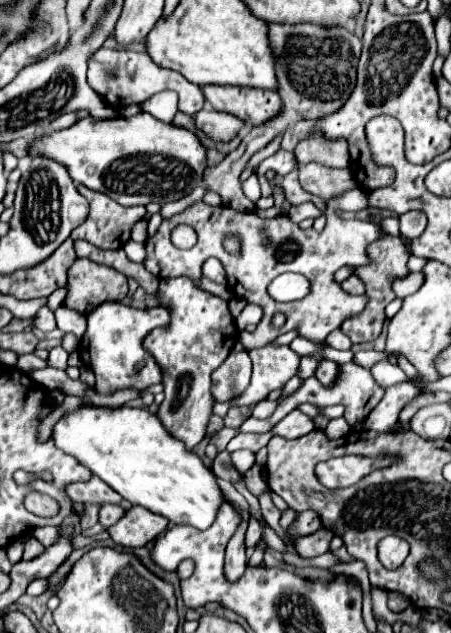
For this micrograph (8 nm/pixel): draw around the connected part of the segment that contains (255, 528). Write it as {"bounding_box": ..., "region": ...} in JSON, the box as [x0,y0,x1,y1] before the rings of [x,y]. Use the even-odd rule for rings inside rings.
{"bounding_box":[245,518,261,548],"region":[[[251,518],[251,520],[249,520],[247,534],[245,534],[245,546],[247,546],[247,548],[253,548],[259,540],[261,540],[261,524],[259,524],[255,518]]]}

